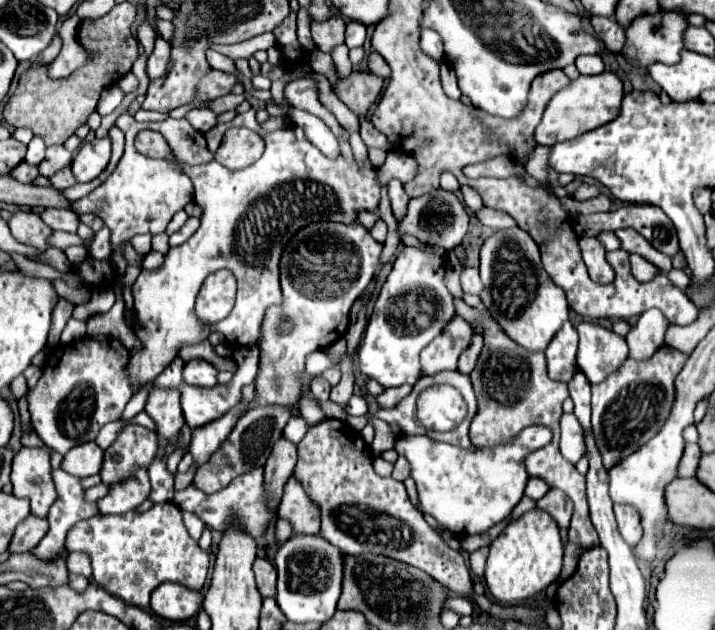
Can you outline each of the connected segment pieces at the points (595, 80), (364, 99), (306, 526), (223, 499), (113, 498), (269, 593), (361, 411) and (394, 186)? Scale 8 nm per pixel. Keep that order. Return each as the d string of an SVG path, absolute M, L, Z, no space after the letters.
M610 71L600 73L596 77L580 75L578 79L570 81L570 85L560 89L550 99L550 103L546 105L544 117L542 117L540 125L536 127L534 141L538 145L556 145L560 141L570 141L582 133L588 133L600 125L610 123L620 113L622 95L624 95L622 93L622 81Z
M352 71L352 75L346 81L338 83L336 95L358 115L368 113L372 103L376 101L380 89L382 89L382 79L376 77L374 73L364 73L364 71Z
M292 477L288 481L288 499L280 503L278 517L292 525L294 535L316 535L320 531L320 515L316 507L312 507L304 489Z
M258 467L256 471L250 471L248 475L242 475L240 479L236 479L236 483L230 483L224 491L216 493L216 495L204 495L200 493L196 487L186 487L180 493L174 493L174 503L190 513L196 513L208 527L212 527L214 531L224 533L224 529L228 527L240 527L242 531L246 531L252 537L260 537L270 521L270 513L266 509L264 503L264 487L262 487L262 473L264 469Z
M140 471L132 483L120 483L120 487L110 487L104 499L98 499L102 515L120 515L140 507L150 495L150 479L146 471Z
M256 559L254 561L254 575L256 585L262 597L274 597L276 595L276 569L268 559Z
M352 395L352 399L350 399L348 405L346 405L346 411L348 411L350 415L366 415L366 413L368 413L368 405L366 405L366 401L364 401L362 397Z
M392 179L388 183L388 193L390 193L390 201L392 201L392 211L396 215L396 219L402 219L406 213L406 205L408 205L408 195L402 187L402 183L398 179Z

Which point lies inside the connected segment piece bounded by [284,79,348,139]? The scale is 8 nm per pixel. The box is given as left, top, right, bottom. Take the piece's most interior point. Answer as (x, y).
(302, 93)

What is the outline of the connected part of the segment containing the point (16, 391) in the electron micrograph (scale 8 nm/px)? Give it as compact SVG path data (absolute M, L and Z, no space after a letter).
M23 374L19 375L14 381L12 381L10 391L12 391L12 399L14 399L14 401L18 401L18 399L22 399L22 397L26 395L28 385L26 385L26 379L24 379Z

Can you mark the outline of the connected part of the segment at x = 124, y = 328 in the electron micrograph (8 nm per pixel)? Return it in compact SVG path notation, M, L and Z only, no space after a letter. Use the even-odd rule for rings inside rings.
M120 283L114 285L114 293L116 293L114 307L108 313L92 315L88 319L88 335L90 337L96 337L96 335L116 337L128 349L140 349L142 347L140 339L134 335L132 329L128 329L128 325L124 321L124 303L120 303Z

